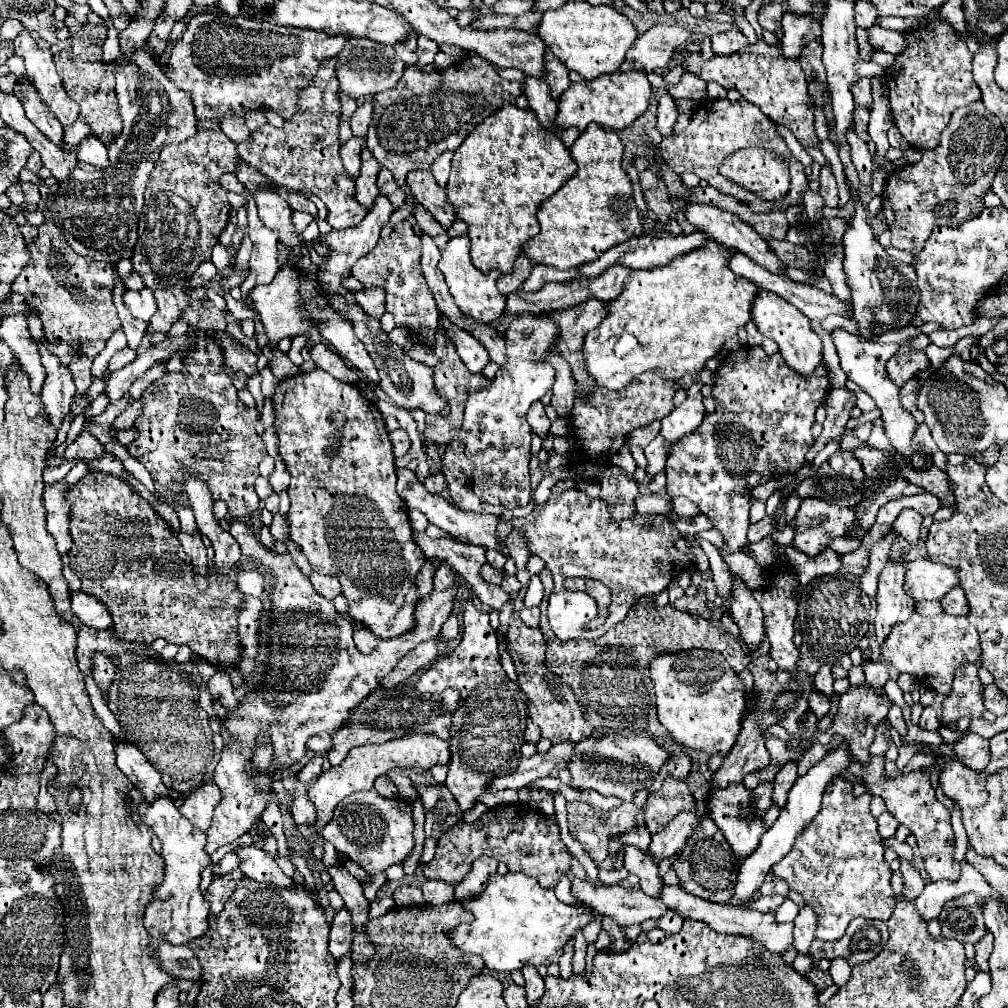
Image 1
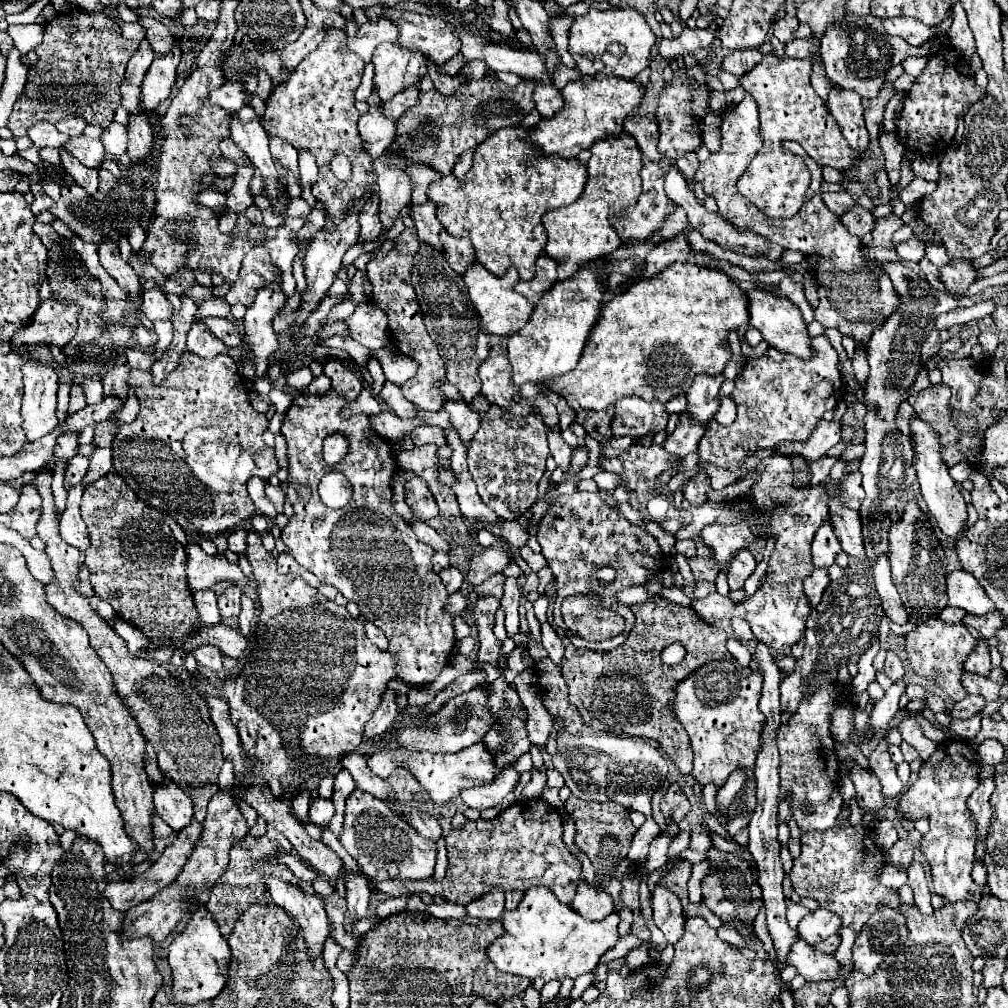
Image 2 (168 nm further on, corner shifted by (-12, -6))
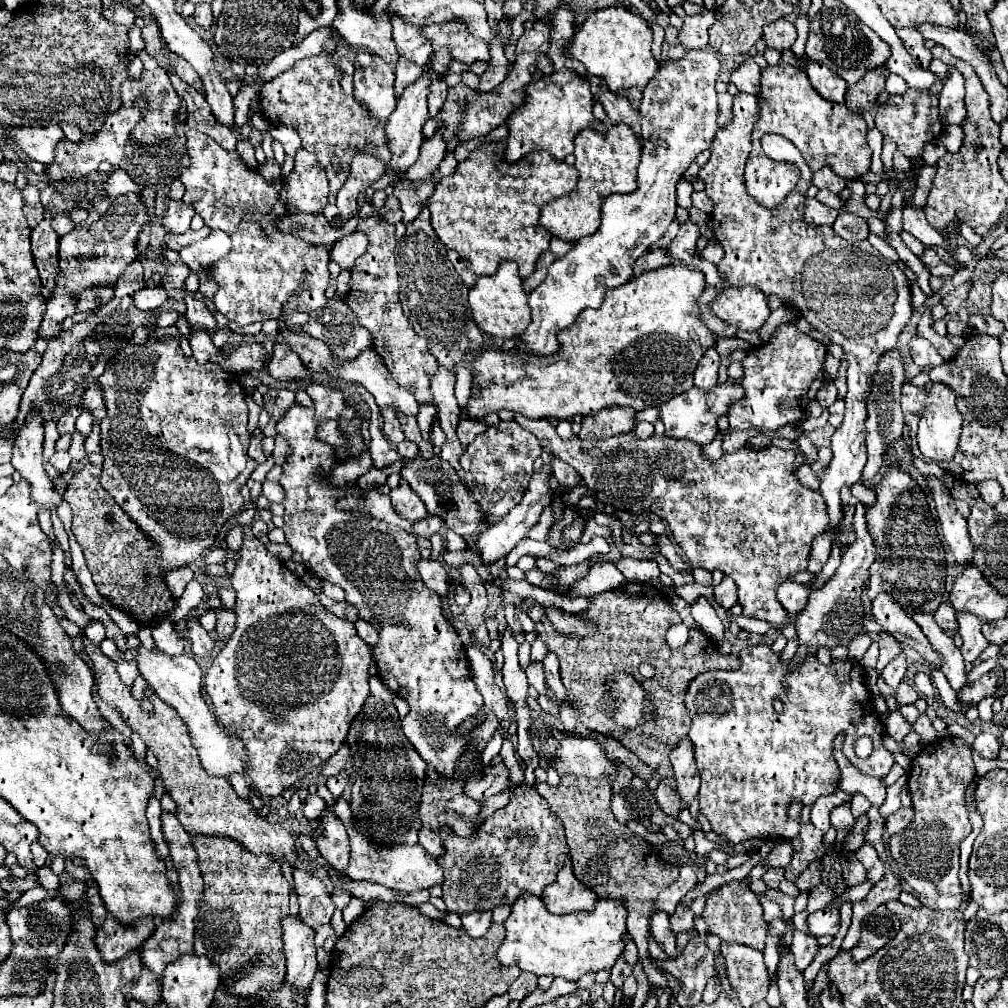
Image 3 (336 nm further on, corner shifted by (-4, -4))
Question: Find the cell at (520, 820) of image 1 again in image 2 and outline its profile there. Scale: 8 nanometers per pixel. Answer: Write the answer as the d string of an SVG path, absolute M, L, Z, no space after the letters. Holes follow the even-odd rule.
M523 798L503 810L493 820L467 822L463 828L451 828L445 836L447 848L447 874L441 882L419 880L381 880L373 882L371 890L389 896L431 894L443 896L447 902L467 906L473 900L489 894L493 888L501 890L529 890L533 886L549 888L559 902L569 904L577 890L577 878L581 876L581 864L573 858L563 844L561 814L555 806L541 798Z

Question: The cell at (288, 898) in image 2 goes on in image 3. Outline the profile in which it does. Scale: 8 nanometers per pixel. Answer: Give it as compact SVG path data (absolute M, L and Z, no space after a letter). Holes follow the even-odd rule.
M287 914L281 918L283 926L283 952L287 958L285 982L303 992L311 986L315 972L319 970L315 930L307 926L299 914Z

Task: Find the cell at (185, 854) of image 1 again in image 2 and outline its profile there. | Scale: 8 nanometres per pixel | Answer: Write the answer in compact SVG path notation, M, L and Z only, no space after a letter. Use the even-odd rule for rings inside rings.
M201 908L193 914L187 928L173 940L169 948L169 966L173 976L171 998L175 1004L193 1006L219 996L227 982L227 968L229 968L229 946L227 940L221 936L217 924L213 922L207 908Z

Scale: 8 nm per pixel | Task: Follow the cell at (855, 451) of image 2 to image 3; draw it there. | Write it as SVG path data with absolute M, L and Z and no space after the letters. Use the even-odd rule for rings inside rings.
M819 448L819 460L817 460L817 462L813 462L813 464L811 464L811 468L815 468L815 472L821 472L823 468L827 468L827 466L829 466L831 458L833 458L831 448Z

